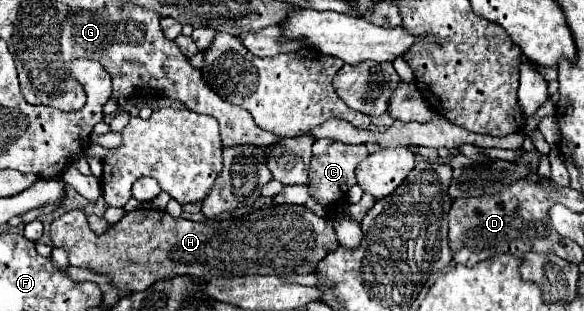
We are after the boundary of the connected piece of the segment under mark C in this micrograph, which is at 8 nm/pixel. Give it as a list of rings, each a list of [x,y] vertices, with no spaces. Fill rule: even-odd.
[[[330,138],[316,140],[312,148],[312,162],[310,162],[310,184],[308,186],[286,186],[278,196],[272,198],[272,202],[306,206],[314,214],[326,216],[328,212],[334,212],[336,206],[346,200],[344,196],[348,188],[356,184],[354,170],[366,156],[368,156],[368,148],[364,144],[342,144]]]

